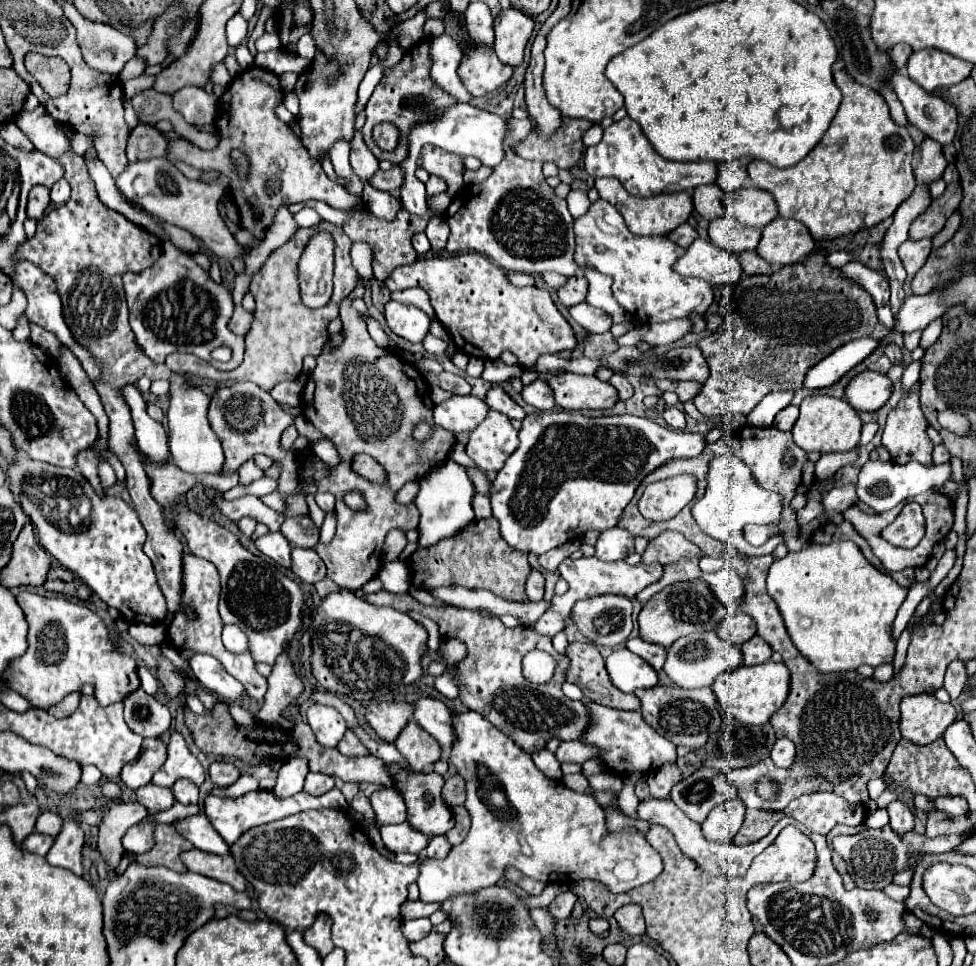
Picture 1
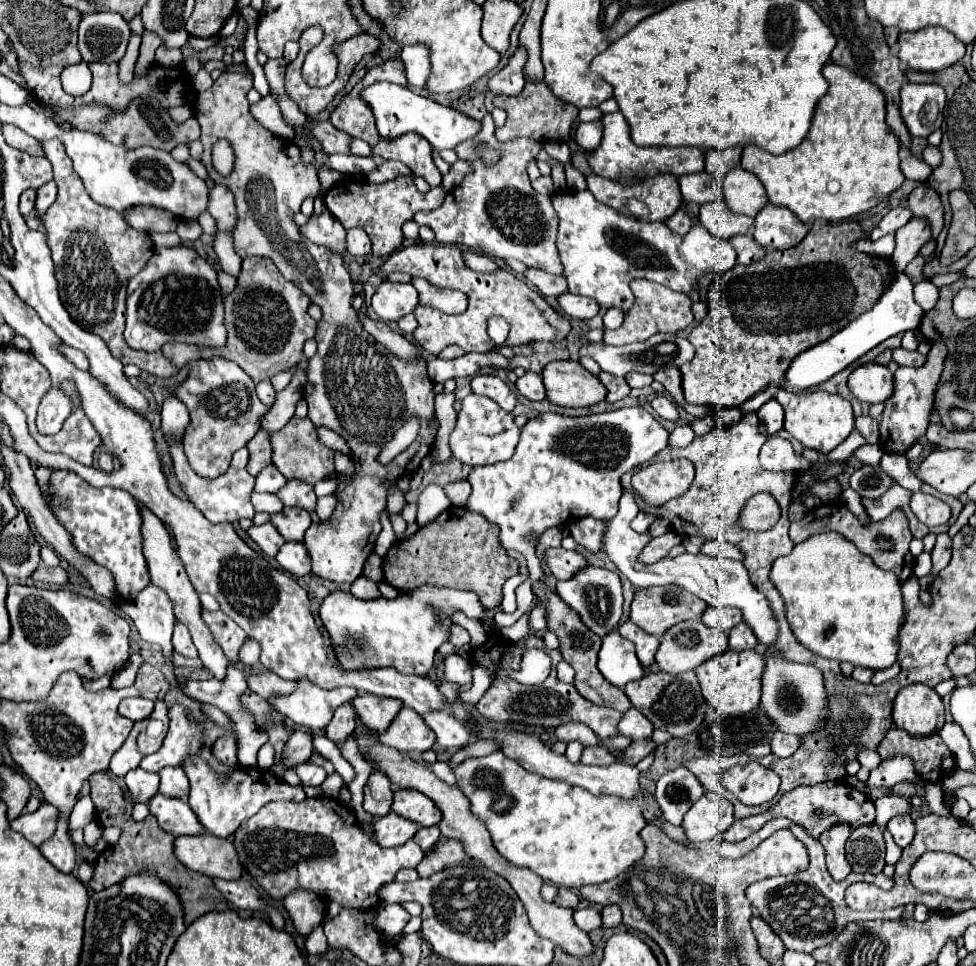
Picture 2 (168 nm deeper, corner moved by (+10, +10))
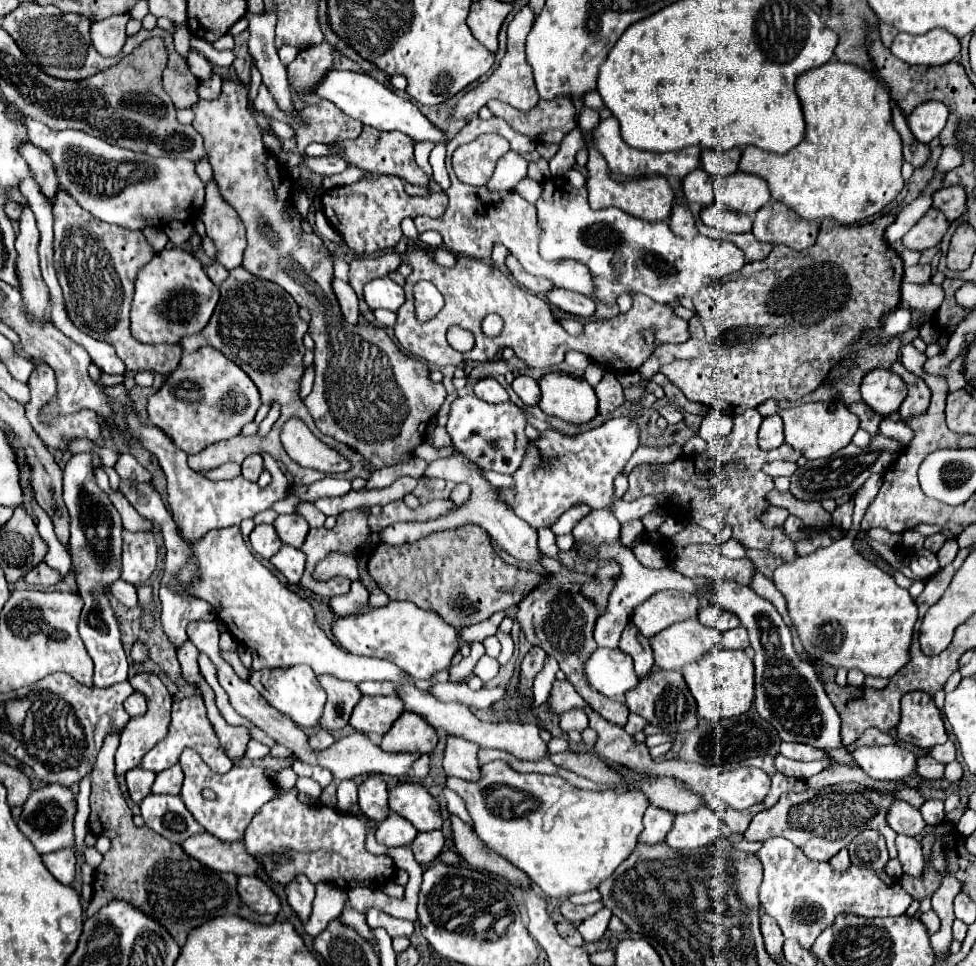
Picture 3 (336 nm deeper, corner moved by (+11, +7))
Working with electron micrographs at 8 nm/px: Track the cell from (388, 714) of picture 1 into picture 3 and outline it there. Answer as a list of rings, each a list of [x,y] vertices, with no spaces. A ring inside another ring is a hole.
[[[397,695],[387,697],[363,697],[351,715],[351,727],[369,735],[385,735],[395,719],[405,711],[403,701]]]

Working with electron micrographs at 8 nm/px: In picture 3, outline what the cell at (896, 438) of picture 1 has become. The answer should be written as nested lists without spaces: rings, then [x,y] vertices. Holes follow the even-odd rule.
[[[899,361],[891,367],[891,371],[897,373],[897,375],[907,383],[907,391],[909,391],[907,399],[903,401],[903,405],[901,405],[901,409],[899,409],[901,421],[905,421],[905,419],[911,417],[911,415],[925,413],[927,407],[929,407],[929,399],[931,399],[931,391],[929,391],[929,387],[925,385],[925,381],[923,381],[921,377],[917,377],[917,375],[909,373],[909,371],[903,367],[903,363],[899,363]]]

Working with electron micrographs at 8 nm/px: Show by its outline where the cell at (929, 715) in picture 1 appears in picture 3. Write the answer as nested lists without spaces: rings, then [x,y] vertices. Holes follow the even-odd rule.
[[[913,691],[901,699],[901,721],[897,725],[897,737],[899,741],[915,745],[923,751],[929,751],[935,745],[947,741],[941,711],[937,709],[931,695]]]

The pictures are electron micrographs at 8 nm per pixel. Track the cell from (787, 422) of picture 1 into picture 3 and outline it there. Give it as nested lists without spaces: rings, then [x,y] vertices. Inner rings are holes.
[[[779,415],[765,417],[759,429],[759,447],[763,451],[777,449],[783,443],[783,421]]]

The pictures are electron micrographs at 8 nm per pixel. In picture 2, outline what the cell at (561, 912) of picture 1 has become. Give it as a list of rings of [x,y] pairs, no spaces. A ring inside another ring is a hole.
[[[558,888],[558,896],[554,898],[554,902],[560,906],[568,906],[568,908],[576,908],[580,904],[578,896],[568,888]]]

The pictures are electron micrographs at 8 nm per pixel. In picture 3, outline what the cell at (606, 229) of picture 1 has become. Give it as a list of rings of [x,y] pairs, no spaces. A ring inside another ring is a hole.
[[[563,177],[543,181],[543,193],[535,207],[541,229],[539,255],[551,261],[573,259],[585,263],[595,281],[595,299],[601,303],[611,307],[621,293],[641,293],[669,305],[685,295],[685,287],[669,269],[681,257],[685,241],[671,233],[665,221],[643,221],[619,209],[593,211],[587,203],[587,189],[575,189]]]

